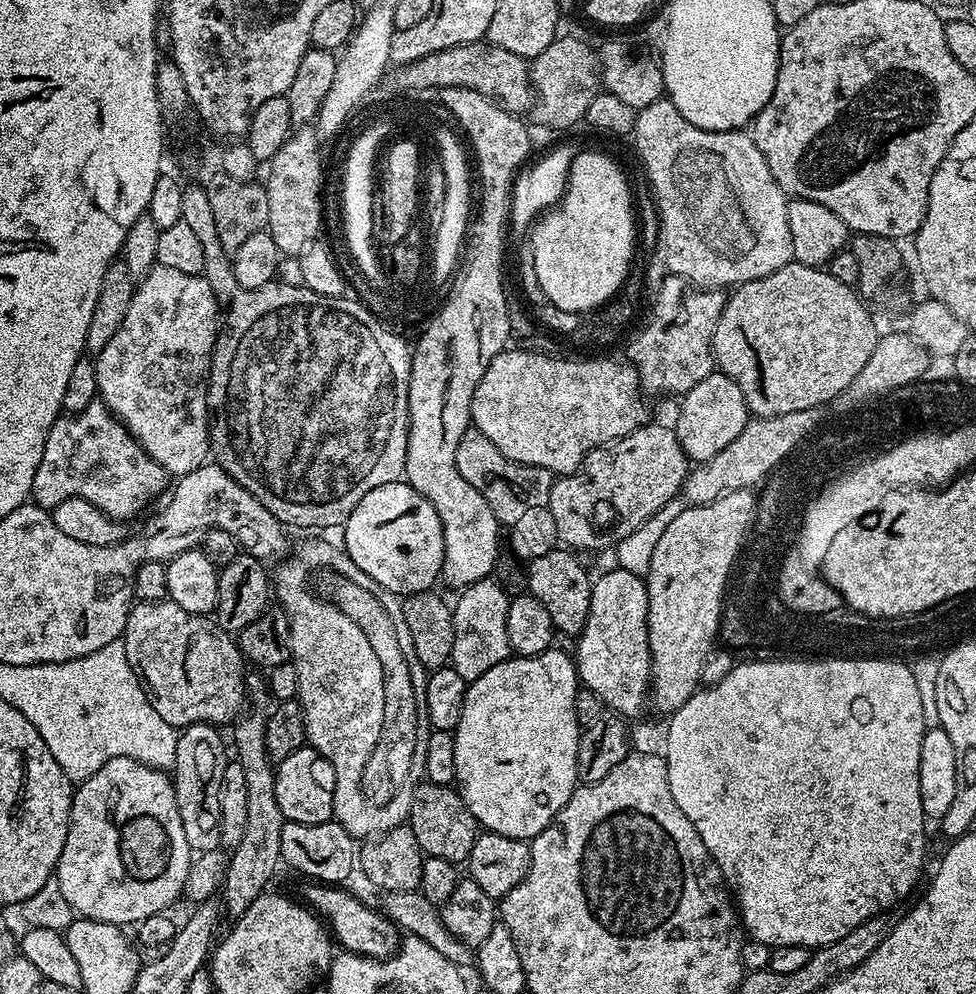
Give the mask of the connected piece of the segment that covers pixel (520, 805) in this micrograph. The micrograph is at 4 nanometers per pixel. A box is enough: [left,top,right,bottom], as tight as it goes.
[454,646,582,842]

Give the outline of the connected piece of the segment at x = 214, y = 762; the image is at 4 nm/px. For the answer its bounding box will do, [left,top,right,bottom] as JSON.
[174,723,226,854]

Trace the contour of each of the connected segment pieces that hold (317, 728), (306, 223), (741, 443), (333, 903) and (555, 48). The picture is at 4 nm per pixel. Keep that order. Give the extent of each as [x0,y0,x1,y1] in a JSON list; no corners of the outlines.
[[274,538,434,824],[266,127,324,257],[682,407,826,505],[303,882,402,960],[530,35,602,128]]

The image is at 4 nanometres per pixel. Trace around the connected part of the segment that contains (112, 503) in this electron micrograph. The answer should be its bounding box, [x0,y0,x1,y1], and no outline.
[31,398,166,522]

